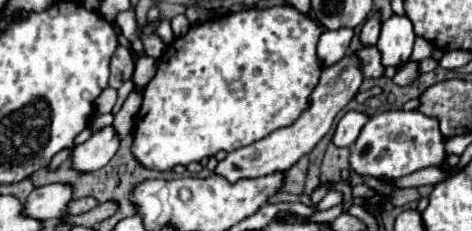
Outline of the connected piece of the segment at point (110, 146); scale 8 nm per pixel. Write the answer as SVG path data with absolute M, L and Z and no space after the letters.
M107 126L95 132L85 144L73 148L71 168L77 172L95 172L115 156L117 148L119 148L119 138L113 126Z

